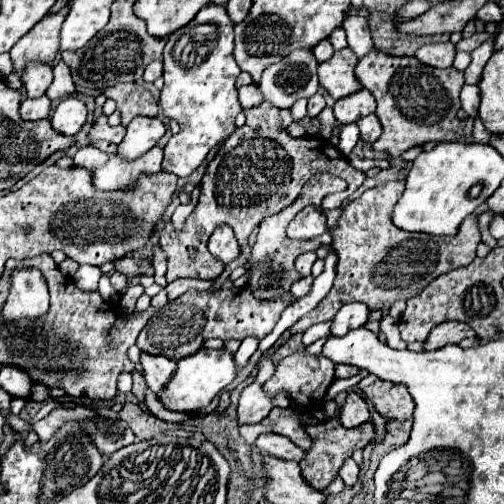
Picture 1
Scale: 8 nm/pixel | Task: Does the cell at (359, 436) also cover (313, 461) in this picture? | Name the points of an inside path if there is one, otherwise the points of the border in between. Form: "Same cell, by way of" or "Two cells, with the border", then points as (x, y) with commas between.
Same cell, by way of (313, 459)

